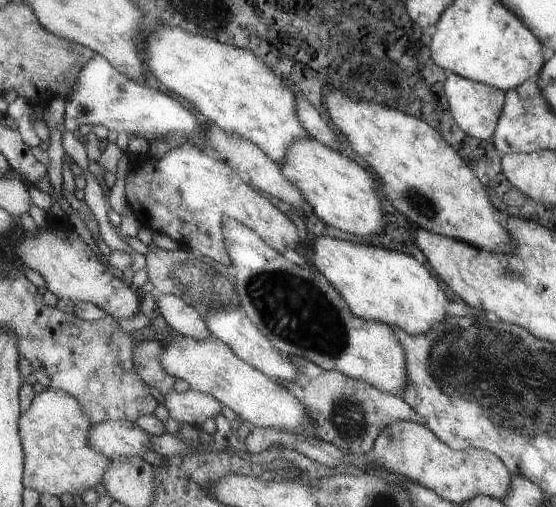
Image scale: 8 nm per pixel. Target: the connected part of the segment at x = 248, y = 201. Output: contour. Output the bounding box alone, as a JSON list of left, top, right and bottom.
[126,142,297,266]

